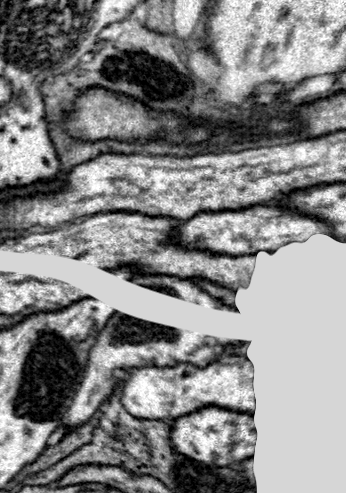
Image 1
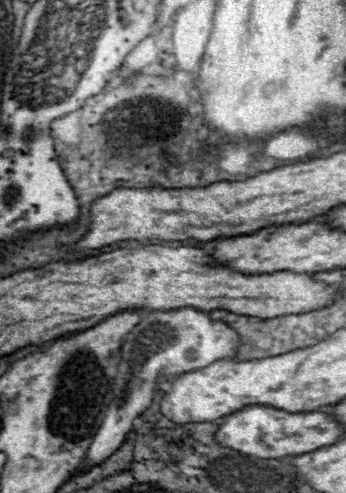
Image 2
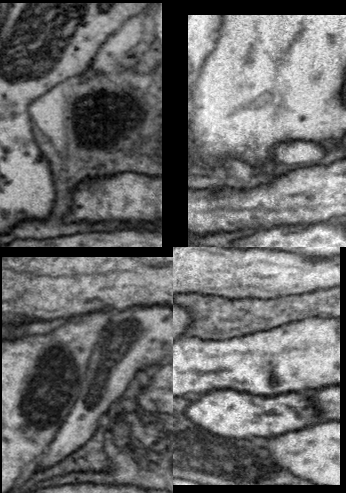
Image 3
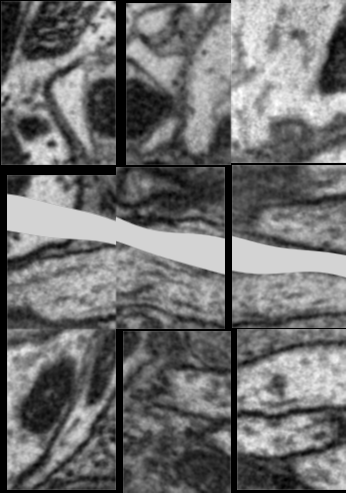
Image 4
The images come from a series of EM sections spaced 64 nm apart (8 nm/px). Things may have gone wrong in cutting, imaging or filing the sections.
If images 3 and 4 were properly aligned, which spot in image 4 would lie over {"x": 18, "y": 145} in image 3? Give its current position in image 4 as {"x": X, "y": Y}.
{"x": 37, "y": 123}

